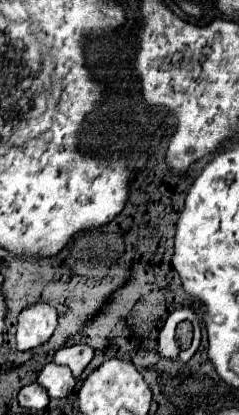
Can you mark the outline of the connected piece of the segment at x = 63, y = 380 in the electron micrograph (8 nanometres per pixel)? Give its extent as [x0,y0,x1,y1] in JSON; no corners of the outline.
[37,362,75,398]

